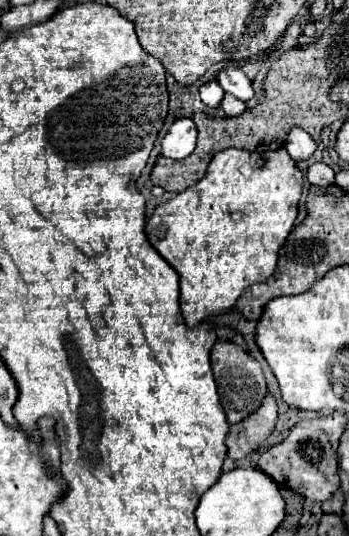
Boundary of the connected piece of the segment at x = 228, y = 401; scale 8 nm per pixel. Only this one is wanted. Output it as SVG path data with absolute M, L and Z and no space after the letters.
M218 340L214 344L212 354L210 354L210 362L212 362L212 372L214 372L216 386L218 386L220 402L224 406L226 416L228 416L228 422L236 424L242 418L246 418L250 412L254 412L258 408L258 404L262 404L262 400L268 392L262 368L242 346L228 342L228 340Z

